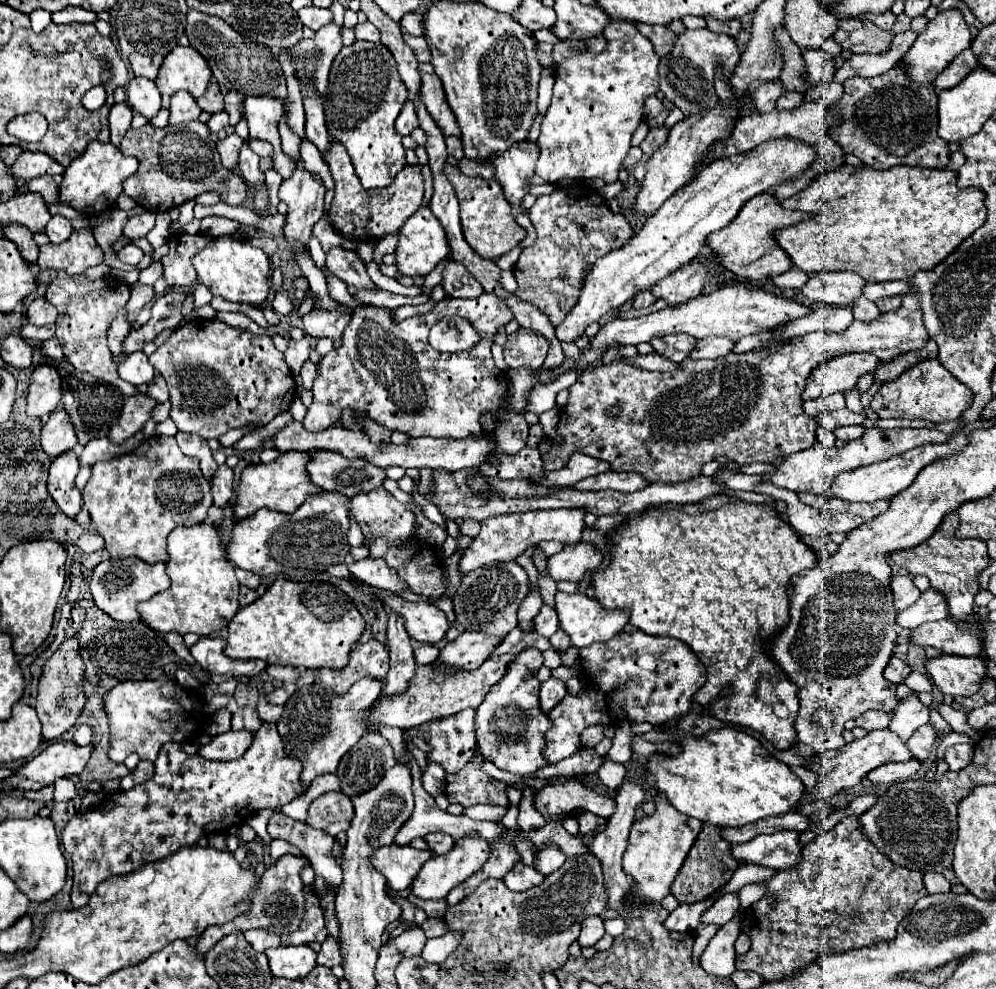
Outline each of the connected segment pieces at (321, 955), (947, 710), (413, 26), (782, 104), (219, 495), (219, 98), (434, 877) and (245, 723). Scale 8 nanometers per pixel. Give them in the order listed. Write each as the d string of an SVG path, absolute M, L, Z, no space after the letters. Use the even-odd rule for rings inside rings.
M328 936L326 942L322 944L322 950L318 952L318 964L326 966L326 968L340 966L340 950L338 950L338 944L332 936Z
M942 704L938 712L940 712L940 716L952 726L954 732L966 732L966 734L970 734L972 738L978 736L976 730L970 730L970 726L966 726L966 712L962 712L962 710L954 710L954 708L948 706L948 704Z
M420 12L406 14L406 18L402 18L400 26L404 30L410 30L410 34L424 34L424 24L422 24L422 14Z
M784 90L784 94L780 96L780 100L778 100L776 108L780 108L780 110L792 110L792 108L796 108L796 106L800 106L800 104L802 104L804 96L806 96L804 92L792 92L792 90Z
M222 464L214 476L212 476L212 496L214 496L214 504L216 506L228 506L228 500L232 498L234 490L232 490L232 468L228 468L226 464Z
M210 82L204 96L200 96L198 100L198 106L204 110L204 112L210 112L210 114L216 114L224 108L224 96L220 94L220 88L218 88L218 82Z
M462 838L462 842L456 842L456 848L442 854L442 856L436 856L436 858L430 858L430 862L426 862L422 866L422 870L418 872L418 876L414 878L412 882L412 890L410 894L420 898L420 900L442 900L448 896L448 892L458 886L460 882L464 882L468 876L472 876L478 868L484 866L486 858L490 854L490 848L488 848L488 842L482 842L480 838Z
M240 708L234 712L234 718L232 718L232 730L248 730L252 734L256 734L256 730L260 728L260 720L258 720L258 714L256 710L252 708Z

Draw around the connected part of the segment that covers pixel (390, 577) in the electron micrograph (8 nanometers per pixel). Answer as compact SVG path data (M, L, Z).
M362 558L362 560L350 562L348 570L354 578L364 582L366 586L372 586L378 590L390 590L390 592L406 590L406 586L402 586L402 580L394 574L394 570L390 570L390 566L386 566L382 558Z

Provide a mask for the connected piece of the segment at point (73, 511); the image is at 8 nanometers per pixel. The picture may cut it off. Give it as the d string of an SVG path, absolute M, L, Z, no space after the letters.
M72 450L56 456L50 466L50 478L48 478L48 492L54 498L54 502L62 508L62 512L70 518L74 518L82 506L80 490L76 488L76 474L78 474L78 458Z

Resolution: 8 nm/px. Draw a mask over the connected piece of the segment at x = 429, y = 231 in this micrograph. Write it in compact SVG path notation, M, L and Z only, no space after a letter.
M420 208L416 214L412 214L404 226L400 228L398 236L398 246L396 246L396 268L402 276L418 278L418 276L428 276L438 262L448 258L450 250L446 250L446 232L442 230L442 224L434 214L430 214L428 208Z

